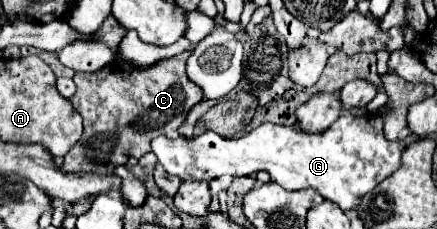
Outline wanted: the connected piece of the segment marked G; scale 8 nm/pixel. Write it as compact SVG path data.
M342 113L340 119L328 127L322 133L306 133L300 127L286 127L286 125L274 125L274 123L264 123L258 129L250 131L248 135L240 139L224 139L218 133L206 131L200 137L176 137L168 139L166 135L156 137L152 141L152 151L156 153L158 161L166 169L166 173L180 177L182 181L190 179L216 179L220 175L254 175L258 171L268 171L272 181L280 183L288 191L296 189L306 189L314 187L324 199L330 199L338 203L344 211L358 209L362 203L362 197L370 193L386 175L392 175L400 165L402 165L402 145L396 141L388 141L384 137L382 129L382 119L380 115L368 115L368 117L352 117L350 113Z

